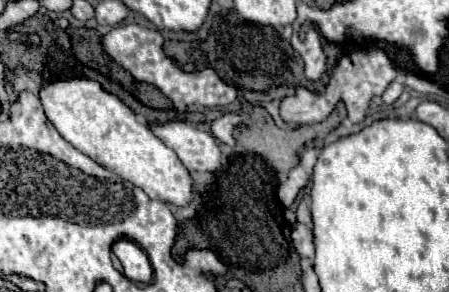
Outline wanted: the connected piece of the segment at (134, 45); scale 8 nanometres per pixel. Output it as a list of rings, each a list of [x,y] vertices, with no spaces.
[[[127,24],[127,26],[117,26],[103,38],[105,52],[119,62],[135,80],[155,84],[167,98],[171,98],[173,106],[179,112],[185,112],[187,106],[205,106],[205,108],[225,108],[231,102],[235,102],[235,88],[225,84],[217,72],[207,66],[197,72],[185,72],[177,68],[171,60],[167,60],[163,52],[163,38],[157,30],[143,28],[139,24]]]

